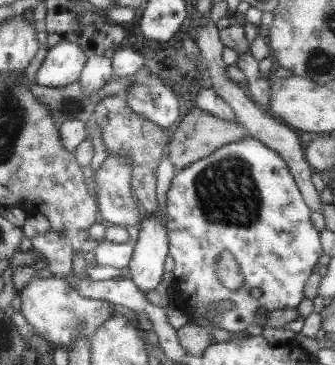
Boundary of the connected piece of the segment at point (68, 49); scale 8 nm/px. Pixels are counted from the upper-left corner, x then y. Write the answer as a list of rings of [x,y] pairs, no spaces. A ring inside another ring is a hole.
[[[60,42],[48,49],[36,82],[44,87],[68,87],[81,79],[89,58],[77,43]]]

